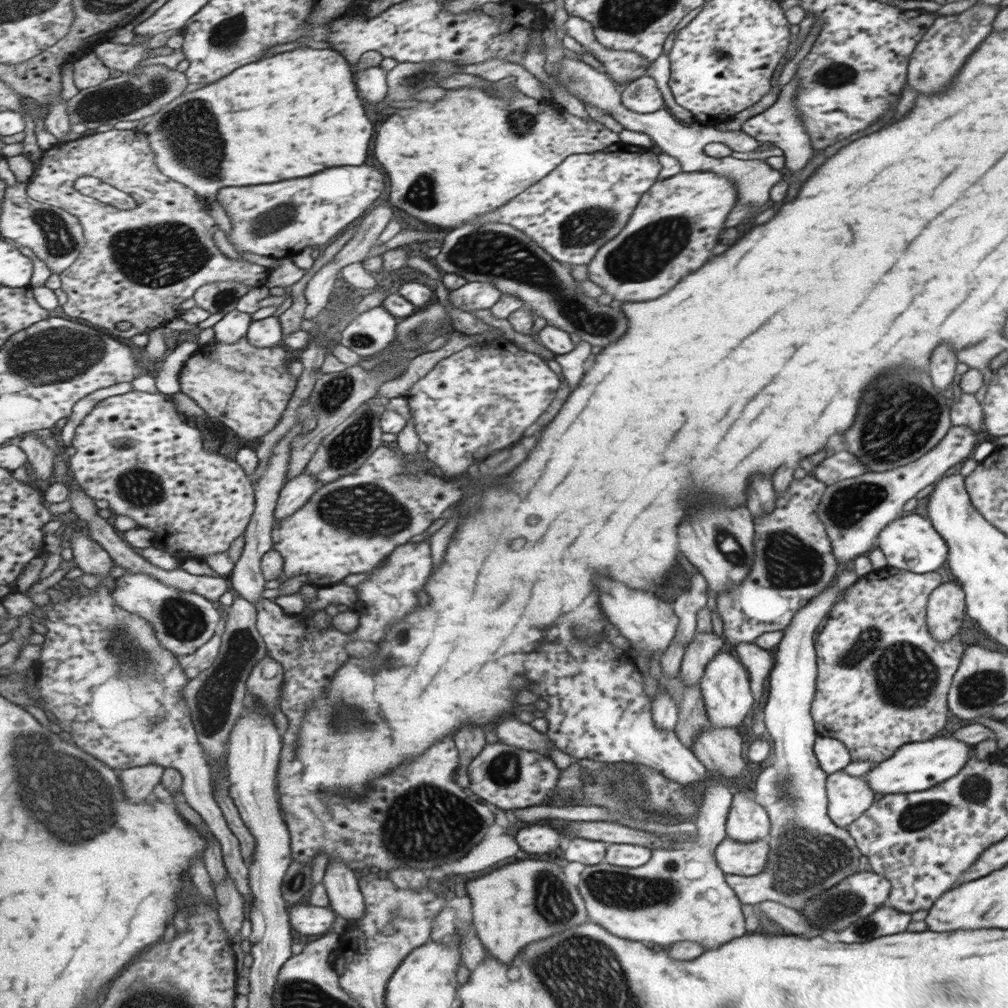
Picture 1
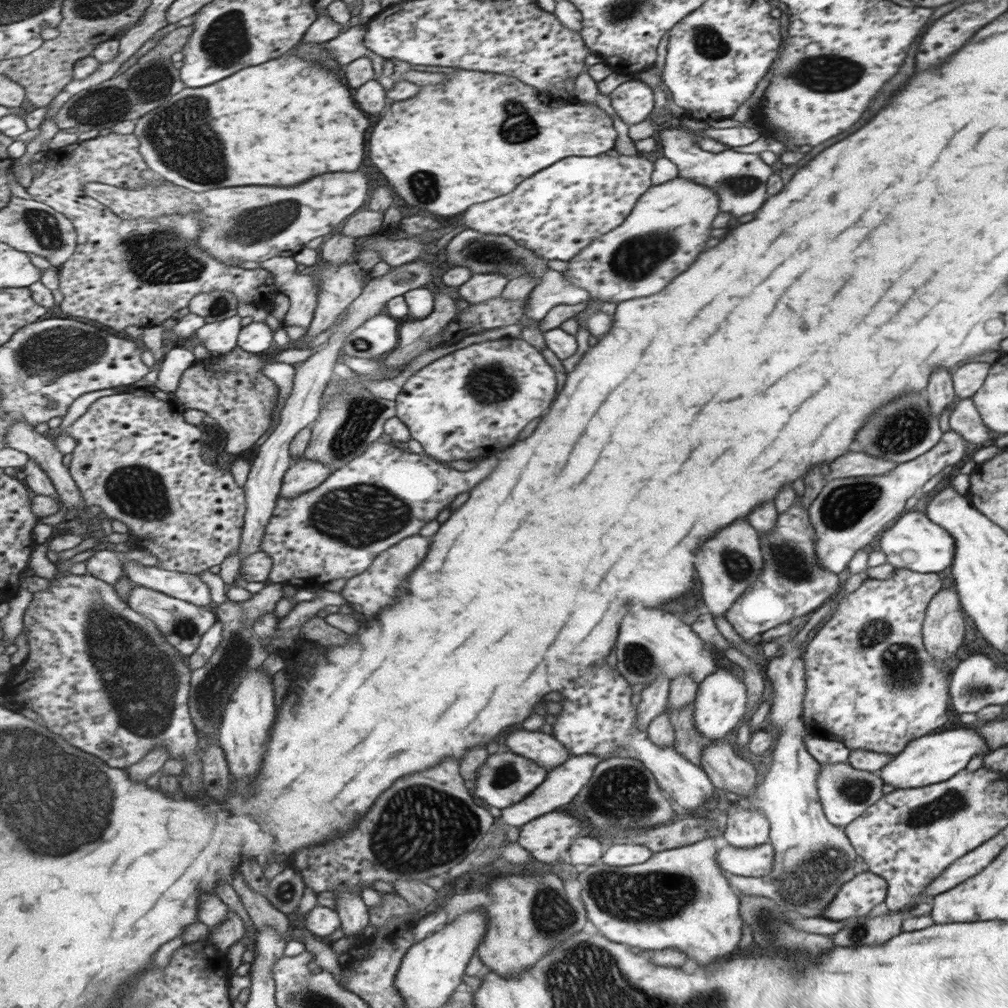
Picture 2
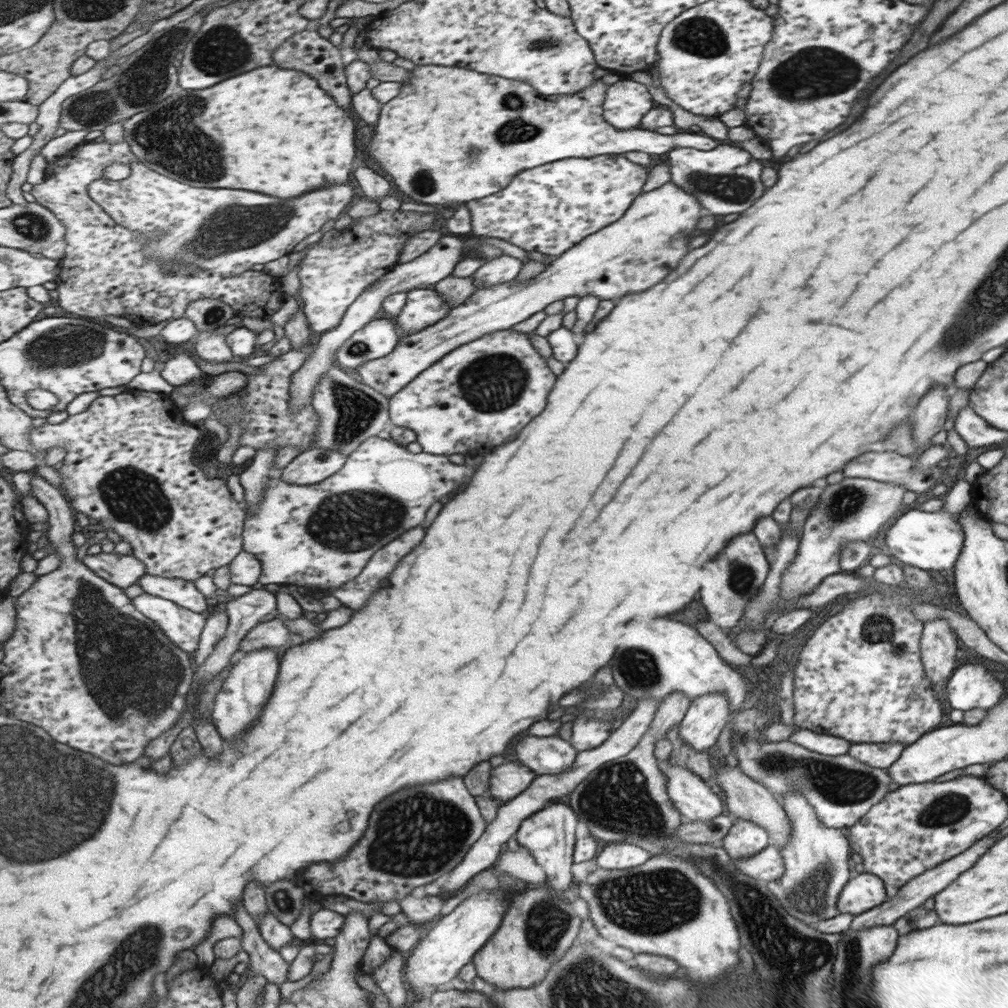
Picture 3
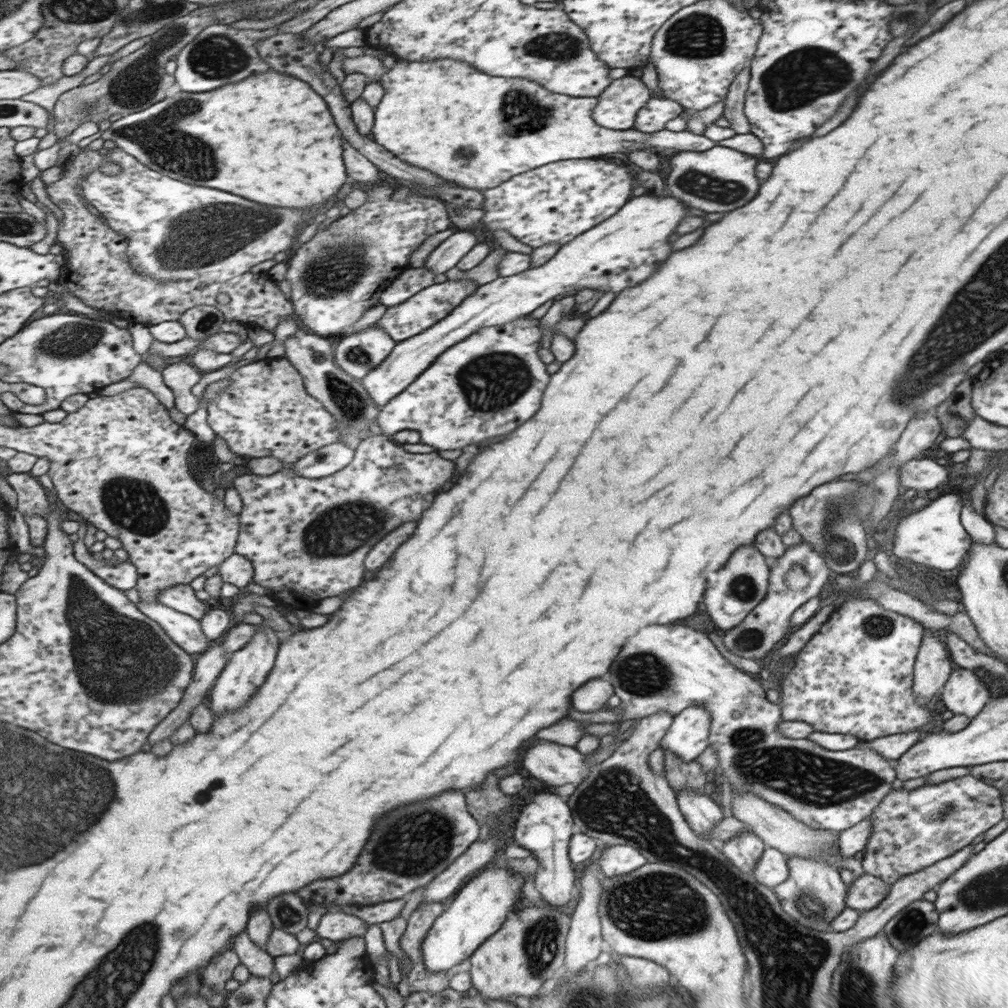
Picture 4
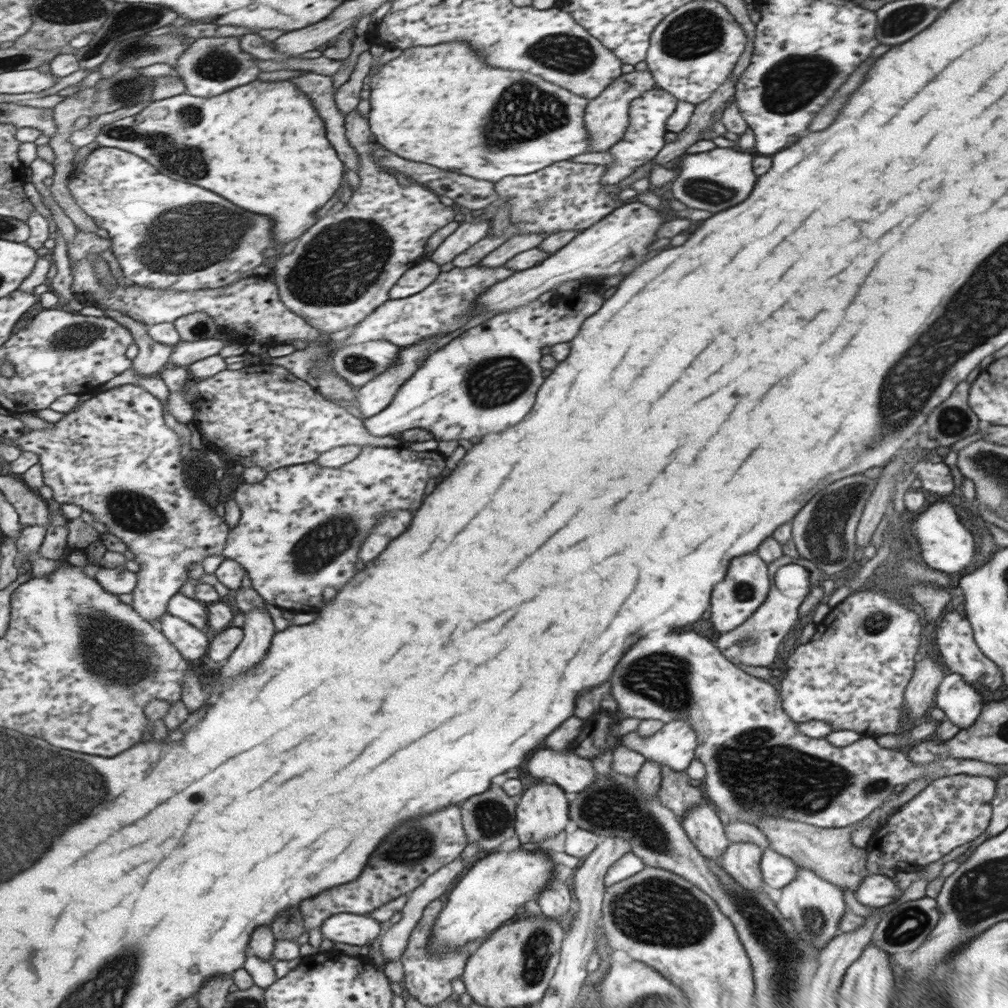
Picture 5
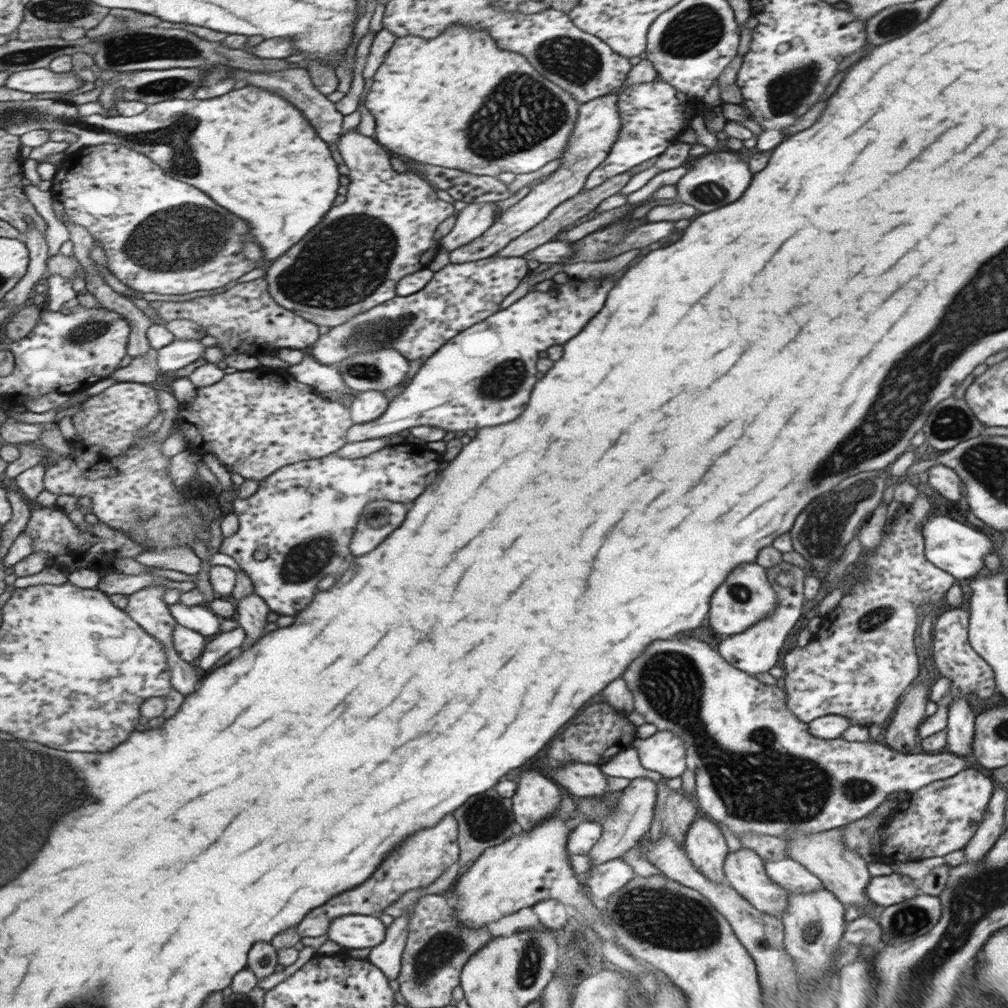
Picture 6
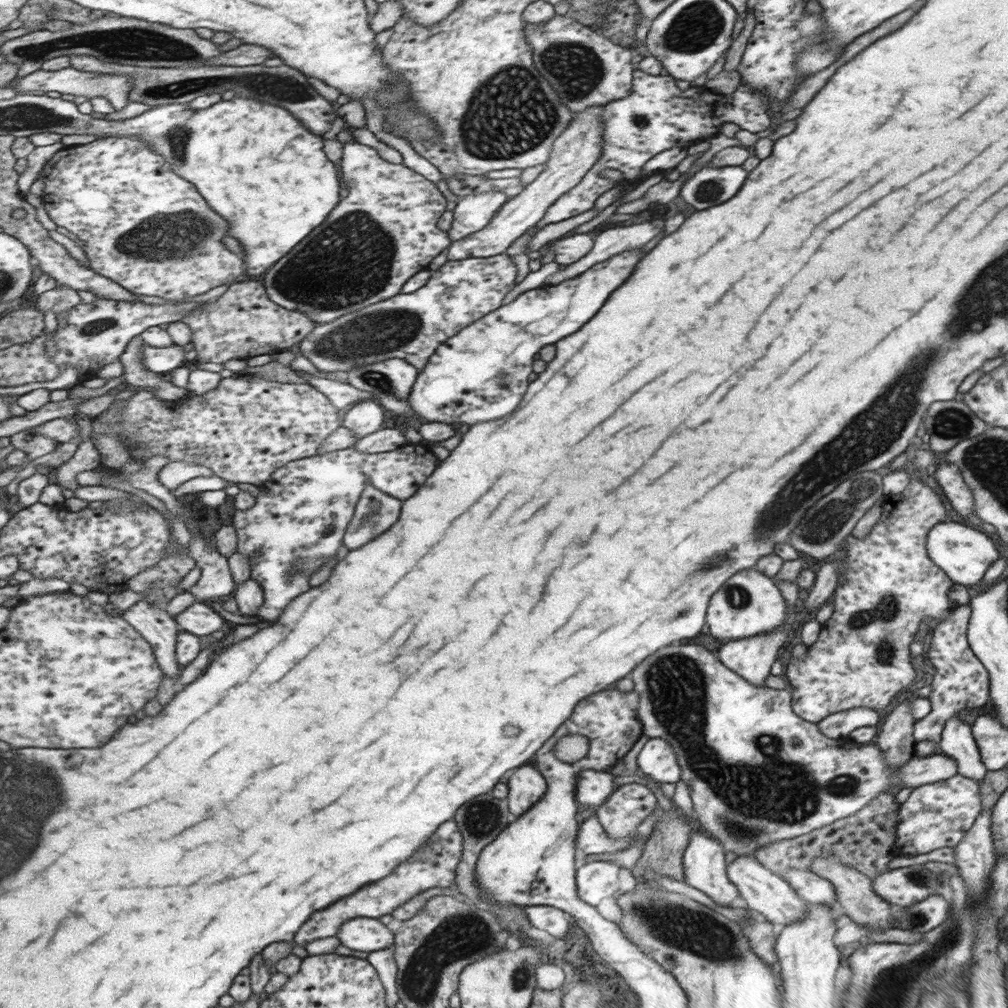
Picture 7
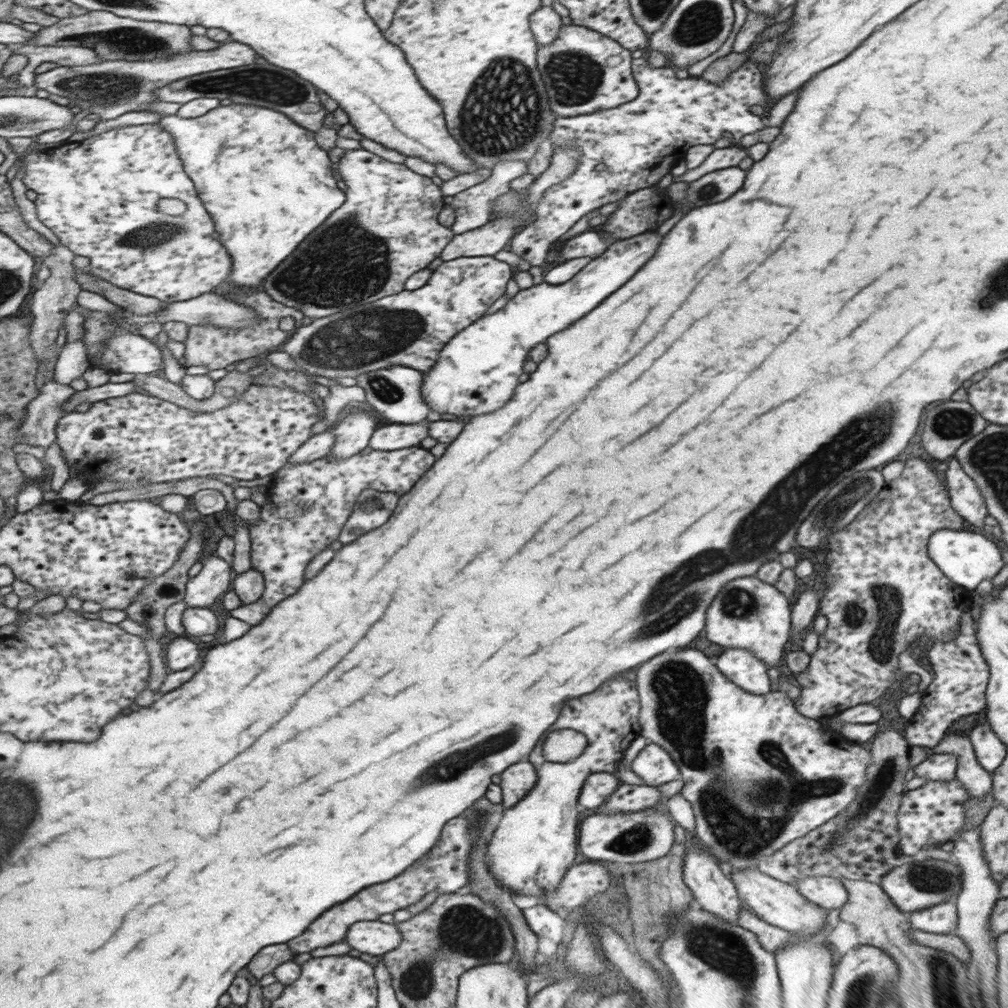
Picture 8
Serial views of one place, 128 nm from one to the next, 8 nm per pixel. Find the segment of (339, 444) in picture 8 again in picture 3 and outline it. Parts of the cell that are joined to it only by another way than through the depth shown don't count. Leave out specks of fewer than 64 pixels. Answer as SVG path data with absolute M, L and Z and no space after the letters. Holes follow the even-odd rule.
M667 181L655 190L639 194L619 220L597 230L573 245L565 253L554 257L537 276L525 282L511 280L495 286L476 288L473 294L470 294L459 306L450 309L440 321L434 325L426 326L425 329L414 334L402 336L392 353L361 364L355 372L361 377L364 385L376 390L383 398L389 398L403 389L409 381L413 380L413 377L418 377L437 360L446 357L448 353L452 353L459 346L479 339L483 335L510 330L513 324L529 318L531 314L543 310L547 304L551 304L555 300L563 300L567 296L594 296L599 300L615 302L617 298L627 294L643 292L643 290L659 284L677 266L681 256L685 256L689 252L687 244L691 240L691 234L696 229L695 226L697 226L699 218L701 218L701 204L697 204L696 196L683 192L671 181Z

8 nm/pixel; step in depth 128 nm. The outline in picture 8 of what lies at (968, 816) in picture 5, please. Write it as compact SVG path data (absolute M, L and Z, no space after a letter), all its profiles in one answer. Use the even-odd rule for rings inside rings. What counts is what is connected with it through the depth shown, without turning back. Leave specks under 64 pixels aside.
M953 778L951 781L925 781L924 785L905 791L899 813L901 854L915 859L913 852L921 848L947 842L963 826L963 803L970 798L964 786Z

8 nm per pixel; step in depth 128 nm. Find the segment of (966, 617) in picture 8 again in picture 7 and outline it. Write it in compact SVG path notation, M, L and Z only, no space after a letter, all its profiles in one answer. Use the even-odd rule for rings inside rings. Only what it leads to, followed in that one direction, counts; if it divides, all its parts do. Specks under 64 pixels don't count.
M967 605L956 607L953 614L939 623L930 635L927 658L935 668L930 684L932 688L927 700L930 711L927 716L916 720L914 738L918 741L940 741L940 732L948 718L956 715L962 708L977 708L989 701L989 674L983 663L972 653L968 645L967 628L971 620L971 610Z

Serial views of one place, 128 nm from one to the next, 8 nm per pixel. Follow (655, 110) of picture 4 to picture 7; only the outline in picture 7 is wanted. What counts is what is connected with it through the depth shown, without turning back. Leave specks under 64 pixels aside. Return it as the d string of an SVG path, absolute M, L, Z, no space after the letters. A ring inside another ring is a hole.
M636 67L632 73L632 92L625 98L605 103L603 108L604 112L600 114L604 118L601 157L577 185L546 210L542 220L533 226L538 230L545 224L592 209L595 199L614 186L626 186L631 184L628 180L639 180L641 166L667 148L685 149L695 142L707 140L719 133L722 124L733 123L751 133L761 132L769 126L769 116L765 114L766 98L742 82L729 96L710 92L702 85L691 85L679 91L672 76L664 73L653 76L636 70ZM606 168L621 172L622 180L612 182L609 178L601 178L599 173Z

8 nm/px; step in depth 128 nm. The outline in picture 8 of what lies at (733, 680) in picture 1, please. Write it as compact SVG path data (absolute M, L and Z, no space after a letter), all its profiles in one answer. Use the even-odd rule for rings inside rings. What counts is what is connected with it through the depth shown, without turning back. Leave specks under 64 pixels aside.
M649 742L633 758L630 768L650 787L680 778L680 769L668 751Z

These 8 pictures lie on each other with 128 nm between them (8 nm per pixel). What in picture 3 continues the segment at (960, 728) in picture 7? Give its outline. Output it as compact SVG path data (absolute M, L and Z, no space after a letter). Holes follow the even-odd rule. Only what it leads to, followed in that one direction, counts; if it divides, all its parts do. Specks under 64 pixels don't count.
M958 663L942 687L949 706L963 712L991 709L1003 696L1003 686L981 664Z

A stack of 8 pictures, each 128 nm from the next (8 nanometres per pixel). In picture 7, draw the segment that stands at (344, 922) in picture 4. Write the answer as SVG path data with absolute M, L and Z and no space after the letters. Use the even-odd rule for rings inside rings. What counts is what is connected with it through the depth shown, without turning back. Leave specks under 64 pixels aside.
M357 917L345 921L337 936L345 948L366 953L385 950L395 942L395 935L376 918Z

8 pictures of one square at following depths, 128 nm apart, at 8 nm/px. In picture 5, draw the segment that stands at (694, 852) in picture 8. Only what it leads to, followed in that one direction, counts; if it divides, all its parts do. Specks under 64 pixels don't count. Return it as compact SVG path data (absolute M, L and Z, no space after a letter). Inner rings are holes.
M704 801L687 810L681 826L697 852L708 859L719 860L730 844L729 840L725 840L717 812Z

